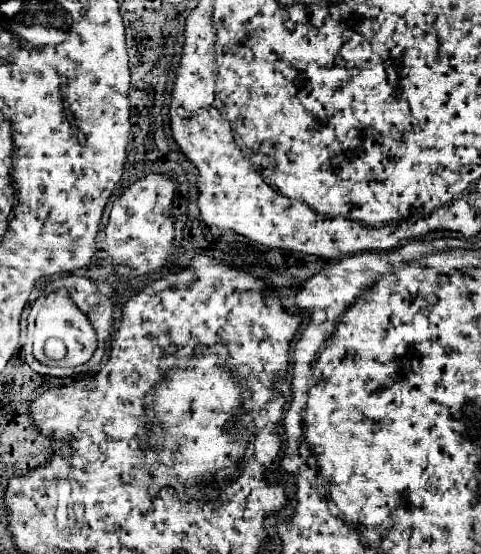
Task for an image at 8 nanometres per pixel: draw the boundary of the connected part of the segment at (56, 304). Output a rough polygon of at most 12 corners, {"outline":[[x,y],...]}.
{"outline":[[63,289],[37,315],[33,351],[49,337],[67,347],[61,367],[77,367],[97,347],[89,319]]}

